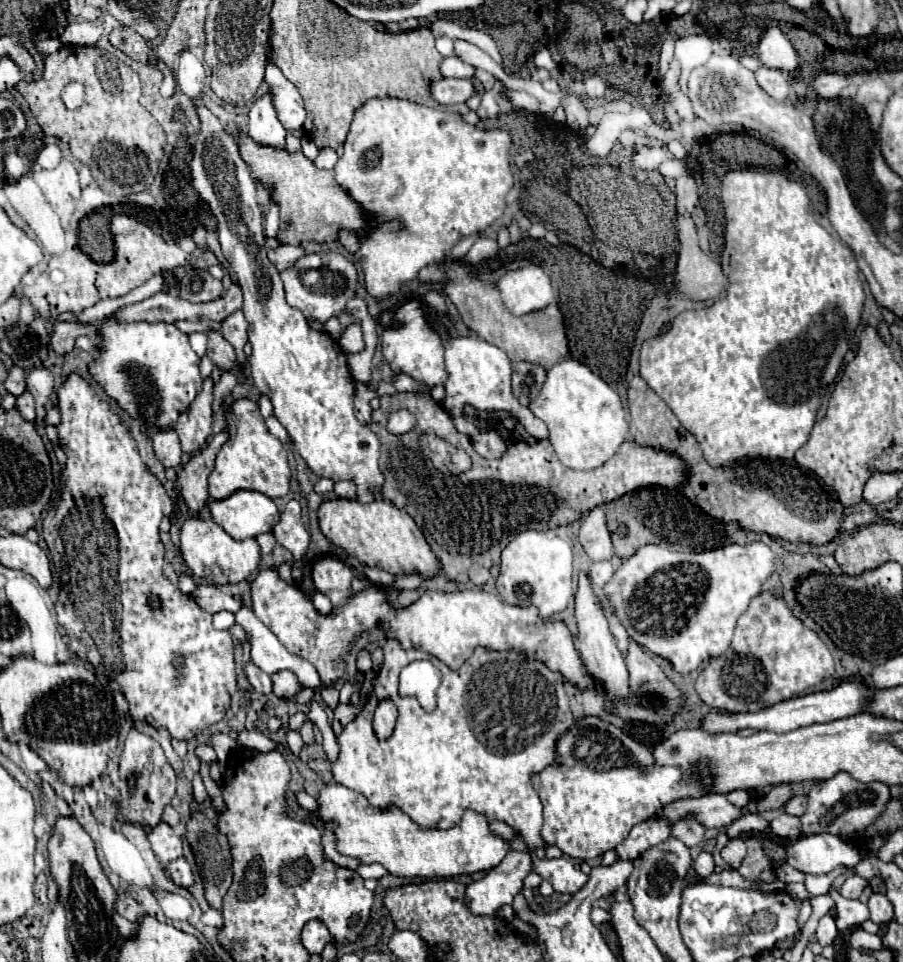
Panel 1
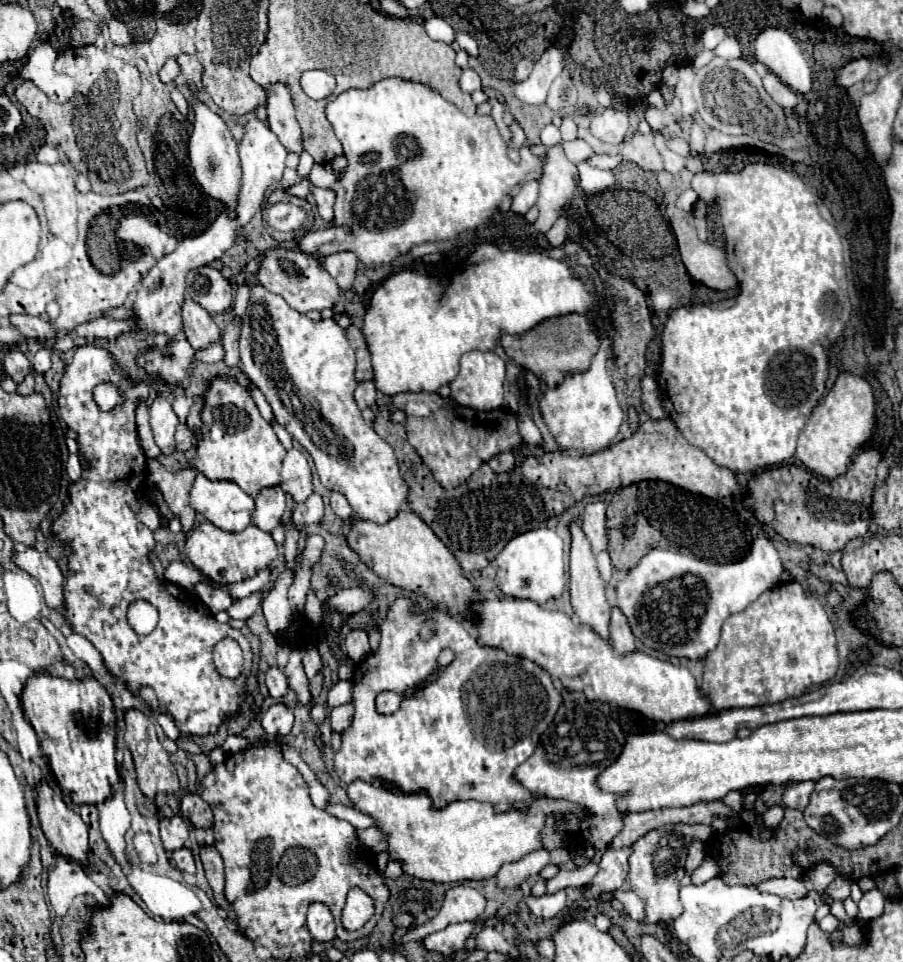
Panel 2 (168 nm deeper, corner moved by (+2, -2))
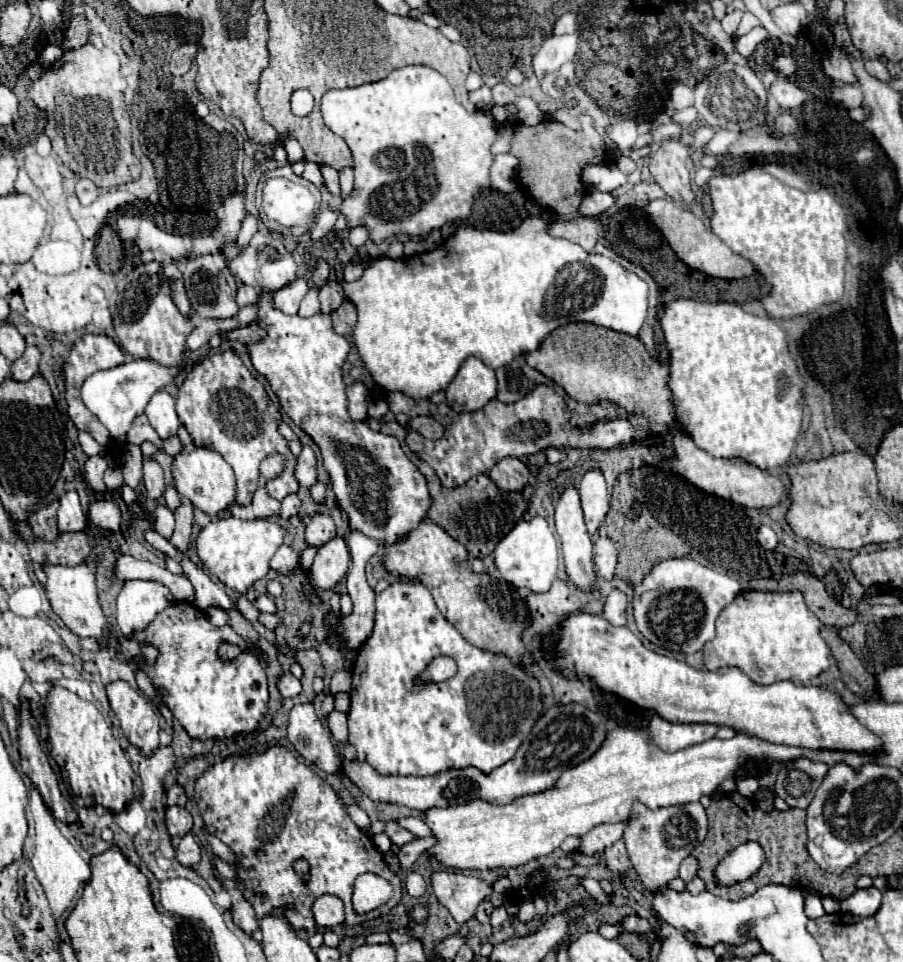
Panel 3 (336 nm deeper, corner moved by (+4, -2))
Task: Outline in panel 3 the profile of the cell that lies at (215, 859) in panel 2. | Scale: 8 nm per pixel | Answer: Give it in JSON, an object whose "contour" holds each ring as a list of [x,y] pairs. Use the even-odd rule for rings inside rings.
{"contour":[[[222,880],[224,888],[228,890],[228,894],[232,896],[232,916],[234,916],[234,924],[240,926],[246,934],[252,934],[258,930],[258,920],[254,914],[254,908],[250,906],[250,902],[246,902],[246,898],[242,896],[242,892],[238,890],[236,882],[228,882]]]}

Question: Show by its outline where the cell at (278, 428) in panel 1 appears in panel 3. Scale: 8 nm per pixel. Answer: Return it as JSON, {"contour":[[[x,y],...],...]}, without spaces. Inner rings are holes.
{"contour":[[[304,446],[302,454],[298,456],[296,478],[300,486],[314,486],[316,484],[316,456],[310,446]]]}

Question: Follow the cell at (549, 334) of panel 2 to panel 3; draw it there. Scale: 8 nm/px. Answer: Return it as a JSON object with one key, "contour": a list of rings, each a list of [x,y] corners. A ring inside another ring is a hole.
{"contour":[[[574,322],[554,330],[536,352],[526,354],[526,362],[560,384],[578,402],[612,402],[630,414],[642,414],[650,424],[670,424],[674,420],[674,404],[668,388],[670,368],[652,358],[636,336],[588,322]]]}

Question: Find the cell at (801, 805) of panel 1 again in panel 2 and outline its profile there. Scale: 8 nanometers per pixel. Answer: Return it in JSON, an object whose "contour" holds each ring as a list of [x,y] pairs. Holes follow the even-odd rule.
{"contour":[[[794,782],[786,786],[784,806],[794,810],[804,810],[808,806],[808,798],[814,790],[814,782]]]}

